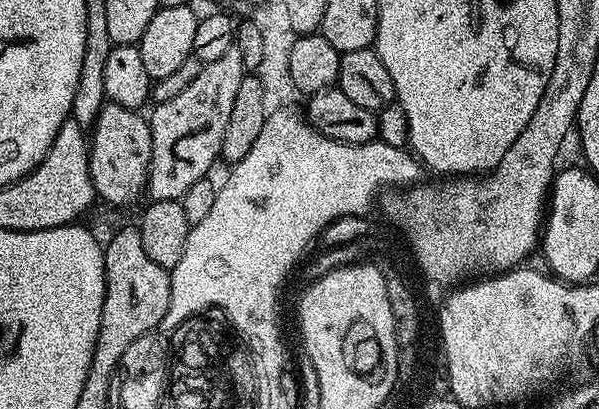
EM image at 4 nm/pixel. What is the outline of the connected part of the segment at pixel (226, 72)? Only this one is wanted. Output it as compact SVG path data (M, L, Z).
M235 46L230 48L224 54L224 58L216 58L216 62L208 62L202 65L200 74L196 74L196 78L192 78L192 82L183 92L176 94L176 98L168 98L168 102L163 104L154 104L152 110L154 113L149 113L150 133L152 134L152 158L150 159L150 173L146 179L146 192L150 200L181 200L182 195L188 190L188 186L193 186L195 182L207 179L211 175L210 167L214 163L219 163L222 155L222 143L224 142L224 130L228 130L228 117L232 115L232 102L236 102L236 90L240 86L242 77L247 75L246 67L242 61L240 50Z

